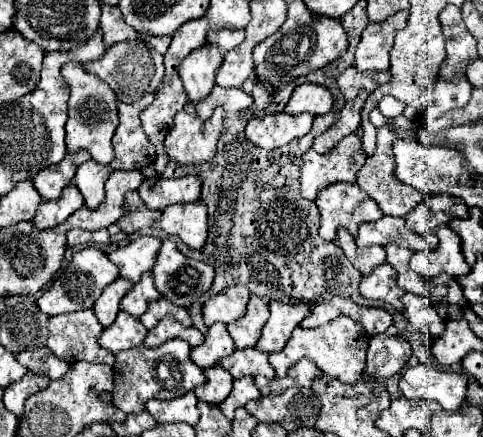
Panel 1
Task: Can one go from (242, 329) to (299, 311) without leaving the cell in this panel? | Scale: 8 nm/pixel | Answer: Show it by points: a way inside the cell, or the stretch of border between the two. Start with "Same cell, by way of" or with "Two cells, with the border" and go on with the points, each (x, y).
Two cells, with the border (255, 347), (256, 343), (258, 342), (258, 339), (260, 338), (262, 329), (264, 328), (266, 321), (268, 321), (269, 319), (269, 302)

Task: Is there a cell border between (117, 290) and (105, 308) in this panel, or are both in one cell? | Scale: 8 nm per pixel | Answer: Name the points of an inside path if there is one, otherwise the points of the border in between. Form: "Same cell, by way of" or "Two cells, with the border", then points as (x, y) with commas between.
Same cell, by way of (114, 299)

